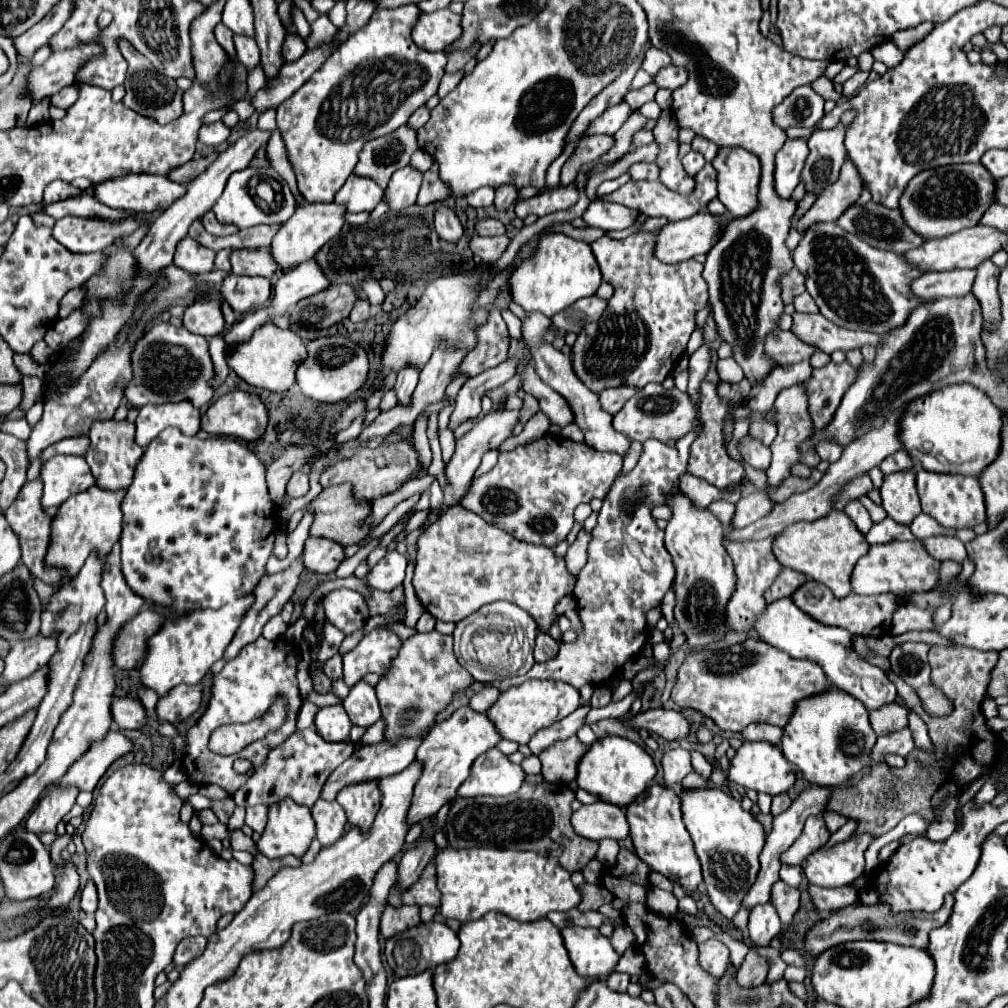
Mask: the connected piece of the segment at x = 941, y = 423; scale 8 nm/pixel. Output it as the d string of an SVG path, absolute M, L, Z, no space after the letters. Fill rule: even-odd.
M956 383L956 385L946 385L942 389L936 389L908 403L904 413L900 415L898 439L902 447L908 451L908 455L928 471L980 477L982 469L990 465L996 459L996 453L1000 451L1000 429L1002 429L1000 409L992 401L988 401L986 393L970 383Z

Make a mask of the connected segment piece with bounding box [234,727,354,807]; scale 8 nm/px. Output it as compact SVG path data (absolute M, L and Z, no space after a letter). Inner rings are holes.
M308 727L304 731L296 731L284 745L272 749L268 755L268 761L256 769L256 773L248 779L248 785L238 789L234 795L236 805L242 807L252 807L252 805L274 805L282 799L292 799L298 805L312 807L316 799L320 797L320 791L328 779L328 775L350 755L354 753L354 745L350 741L340 741L340 743L328 743L324 741L314 727Z

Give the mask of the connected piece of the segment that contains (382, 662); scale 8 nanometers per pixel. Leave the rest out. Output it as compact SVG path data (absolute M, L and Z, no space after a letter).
M386 627L374 629L352 651L344 655L346 685L352 687L366 673L376 673L376 675L388 673L390 663L398 655L400 647L402 647L402 639L394 631Z

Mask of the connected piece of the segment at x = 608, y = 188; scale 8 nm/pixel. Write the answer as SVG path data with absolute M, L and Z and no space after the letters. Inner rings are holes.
M626 173L626 175L622 175L620 179L610 179L610 181L602 181L600 183L600 187L598 187L598 195L604 195L604 193L612 193L612 191L616 191L618 187L622 187L624 183L628 183L630 181L630 175Z

